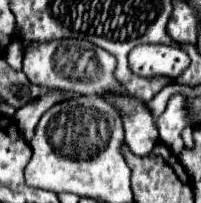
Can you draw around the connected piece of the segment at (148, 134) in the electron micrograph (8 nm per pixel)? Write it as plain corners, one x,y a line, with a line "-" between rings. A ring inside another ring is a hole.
108,94
104,98
120,110
120,114
124,118
126,144
130,146
132,154
148,156
158,140
158,130
152,120
152,114
144,108
144,104
140,100
136,100
132,96

